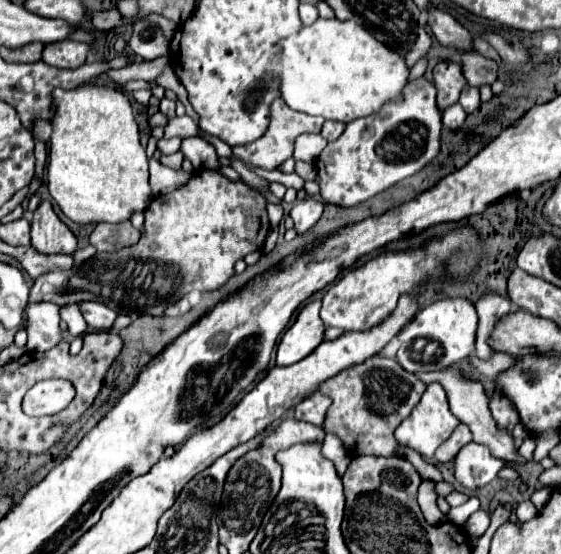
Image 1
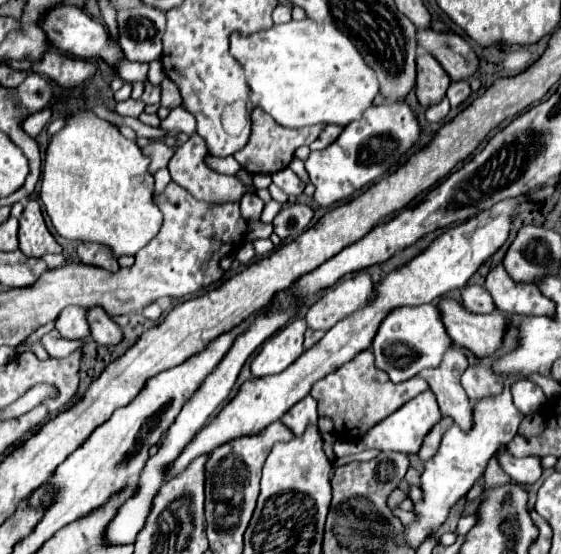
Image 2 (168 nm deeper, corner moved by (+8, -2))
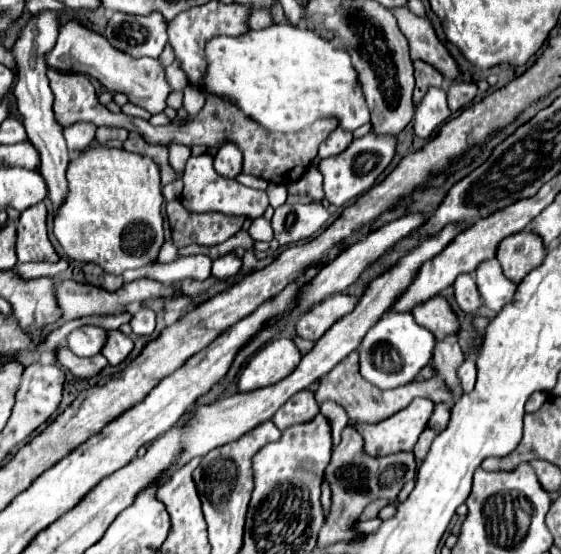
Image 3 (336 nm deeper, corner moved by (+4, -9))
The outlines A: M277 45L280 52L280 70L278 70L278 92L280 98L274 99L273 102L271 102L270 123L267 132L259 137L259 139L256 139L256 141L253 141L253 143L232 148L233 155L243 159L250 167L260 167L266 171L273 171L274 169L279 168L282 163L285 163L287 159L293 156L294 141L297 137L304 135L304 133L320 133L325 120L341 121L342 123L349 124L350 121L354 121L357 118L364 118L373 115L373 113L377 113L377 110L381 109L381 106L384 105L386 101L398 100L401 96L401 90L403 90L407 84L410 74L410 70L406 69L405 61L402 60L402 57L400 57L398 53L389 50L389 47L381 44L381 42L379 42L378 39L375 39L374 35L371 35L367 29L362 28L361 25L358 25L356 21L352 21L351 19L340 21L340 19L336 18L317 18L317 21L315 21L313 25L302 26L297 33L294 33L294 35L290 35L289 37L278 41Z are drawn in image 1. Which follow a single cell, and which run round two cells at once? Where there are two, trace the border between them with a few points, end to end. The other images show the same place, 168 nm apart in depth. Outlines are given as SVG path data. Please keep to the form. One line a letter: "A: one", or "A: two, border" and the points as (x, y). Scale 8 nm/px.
A: two, border (280, 97), (294, 111), (319, 115), (326, 119)

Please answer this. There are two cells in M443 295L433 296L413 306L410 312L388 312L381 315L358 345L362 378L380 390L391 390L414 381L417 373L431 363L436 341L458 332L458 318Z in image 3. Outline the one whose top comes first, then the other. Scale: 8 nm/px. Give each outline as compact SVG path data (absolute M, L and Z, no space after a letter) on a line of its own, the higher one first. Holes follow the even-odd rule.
M443 295L433 296L410 311L415 322L430 330L436 341L458 332L458 318Z
M389 309L368 330L358 345L361 376L380 390L406 386L414 381L421 369L431 363L435 344L435 335L415 322L410 312L399 313Z

